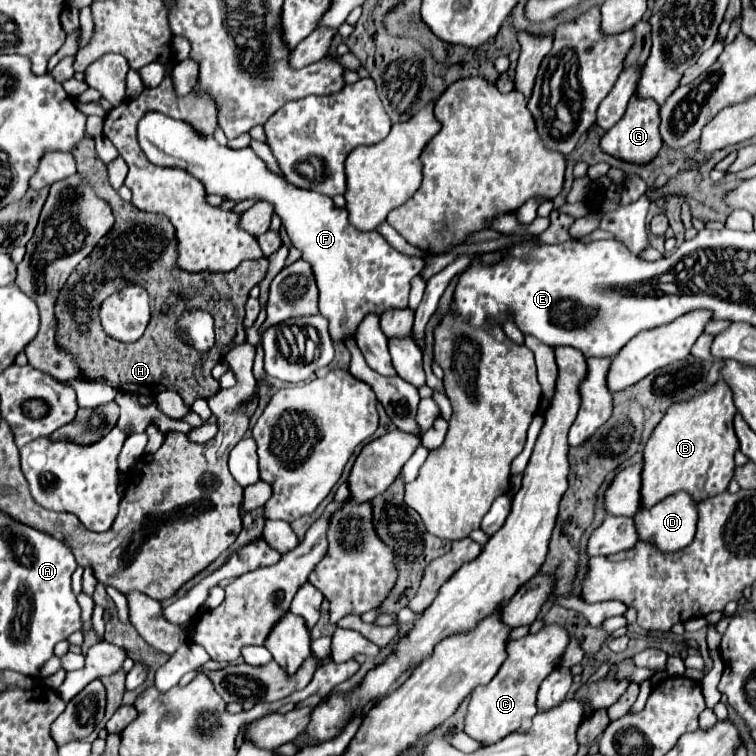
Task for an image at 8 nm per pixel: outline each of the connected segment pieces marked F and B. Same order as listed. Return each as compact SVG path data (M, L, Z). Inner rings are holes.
M147 112L141 118L137 140L149 162L189 172L205 186L207 194L219 194L231 202L265 200L273 204L291 244L301 252L301 260L311 264L319 288L319 312L329 320L329 334L333 340L353 336L361 318L369 312L383 314L389 308L407 306L409 282L423 270L425 260L405 256L379 232L357 232L349 226L347 210L337 208L331 196L321 196L313 190L289 184L285 176L271 172L249 146L231 150L221 146L213 136L195 130L189 122L161 112Z
M719 380L699 398L673 404L663 420L653 430L643 450L641 472L641 508L655 506L665 496L679 490L687 492L697 504L707 496L717 496L727 490L733 478L733 454L739 448L739 440L733 432L733 416L737 408L733 404L731 388Z

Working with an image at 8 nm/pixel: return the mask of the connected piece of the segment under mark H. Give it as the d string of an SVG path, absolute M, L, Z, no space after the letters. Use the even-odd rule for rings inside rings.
M83 138L73 148L73 158L77 162L79 176L101 200L109 202L115 224L107 236L97 242L95 250L71 272L65 288L59 292L55 304L55 316L59 322L57 346L73 354L85 380L101 382L113 386L115 390L121 388L121 392L155 396L161 390L175 390L187 406L191 406L197 398L217 394L221 388L211 376L211 370L223 358L223 344L227 354L235 344L245 342L247 334L243 328L243 306L249 298L249 290L263 280L267 272L267 258L247 260L233 272L225 274L183 272L177 266L177 240L173 224L161 214L145 214L133 204L121 200L117 190L113 190L107 180L107 166L97 158L91 138ZM129 284L141 284L149 292L151 322L137 342L123 344L105 334L99 322L99 308L107 296ZM187 304L189 308L207 310L215 318L215 346L205 354L181 344L173 336L175 322Z

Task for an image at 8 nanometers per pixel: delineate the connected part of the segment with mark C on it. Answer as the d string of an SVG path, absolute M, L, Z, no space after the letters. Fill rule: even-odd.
M543 626L537 634L511 640L507 644L507 658L495 678L489 684L477 686L473 690L465 718L465 732L485 744L495 744L507 734L515 732L521 722L531 720L537 714L537 688L543 678L557 666L557 660L565 652L567 644L569 636L563 626Z

